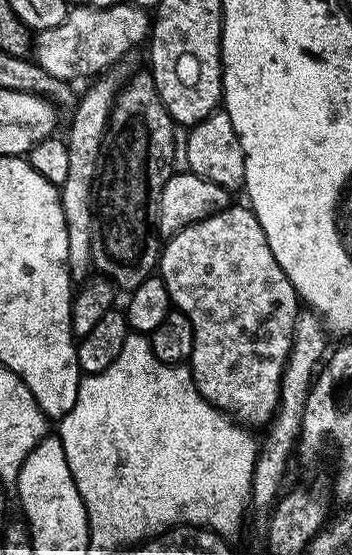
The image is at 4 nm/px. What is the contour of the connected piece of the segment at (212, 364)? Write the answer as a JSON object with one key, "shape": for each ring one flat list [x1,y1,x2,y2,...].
{"shape":[[232,204,208,220,193,222,179,234,172,235,160,250,160,276,168,288,168,296,173,309,184,312,184,316,188,316,188,320,192,320,194,339,192,340,192,356,188,365,200,396,204,396,204,400,208,400,217,410,222,410,225,414,230,415,243,427,263,426,266,428,274,421,278,402,281,400,281,380,284,376,286,361,289,360,290,349,293,348,294,326,297,324,300,313,300,299,298,293,294,291,294,285,288,280,288,276,284,276,284,268,280,268,280,264,276,264,276,256,272,256,272,248,268,248,268,236,264,236,264,228,260,228,260,220,256,220,253,210,245,205,242,206]]}

